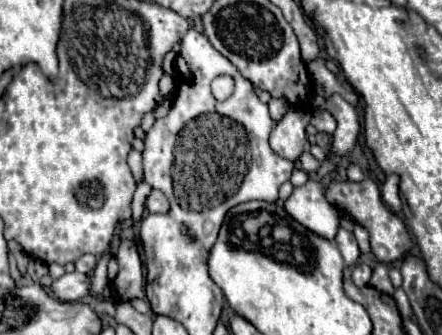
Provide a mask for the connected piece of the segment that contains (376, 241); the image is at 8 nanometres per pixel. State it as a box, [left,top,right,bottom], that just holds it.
[327,179,411,263]

